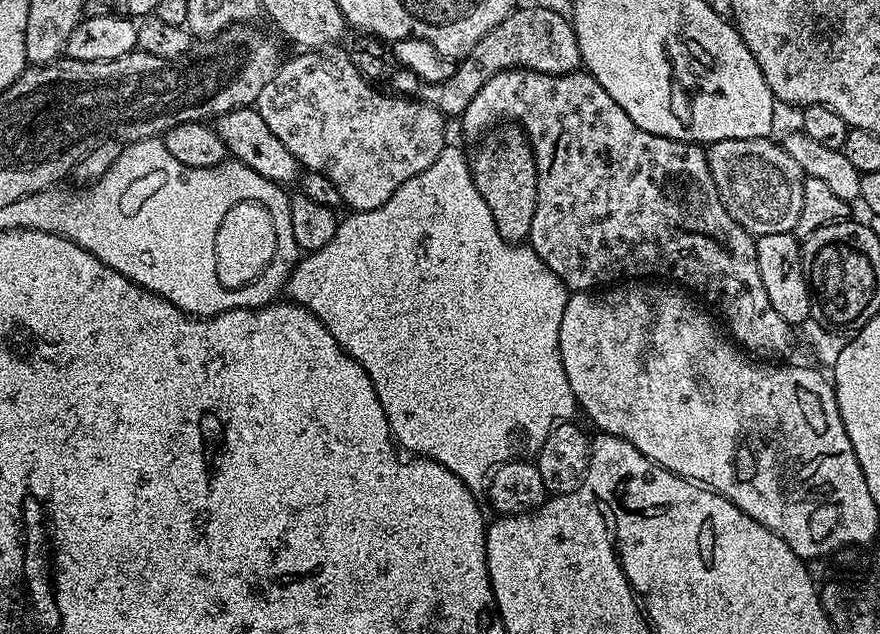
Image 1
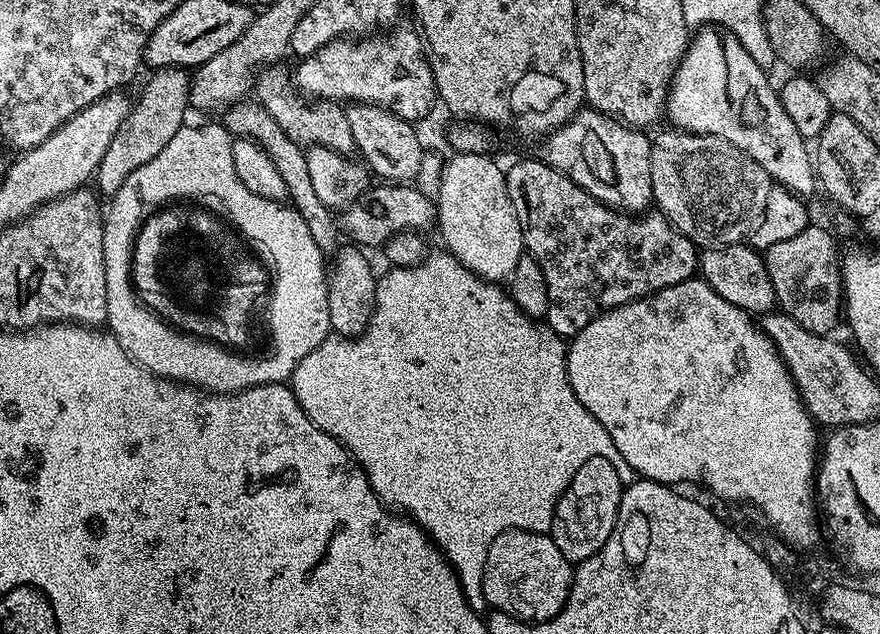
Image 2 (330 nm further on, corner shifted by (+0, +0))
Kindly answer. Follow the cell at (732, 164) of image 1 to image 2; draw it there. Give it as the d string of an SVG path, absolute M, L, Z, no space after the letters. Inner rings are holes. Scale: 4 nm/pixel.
M667 131L652 140L652 198L658 211L701 249L738 244L751 237L774 187L766 170L726 138Z

